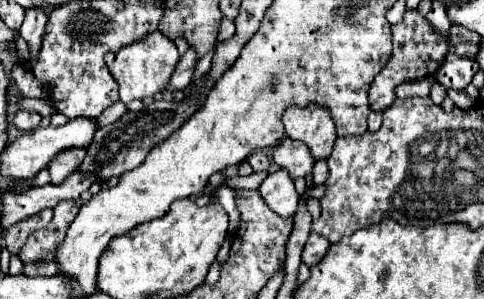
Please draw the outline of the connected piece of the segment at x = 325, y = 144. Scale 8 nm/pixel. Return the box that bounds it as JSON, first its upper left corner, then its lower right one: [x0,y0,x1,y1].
[283,105,337,161]

